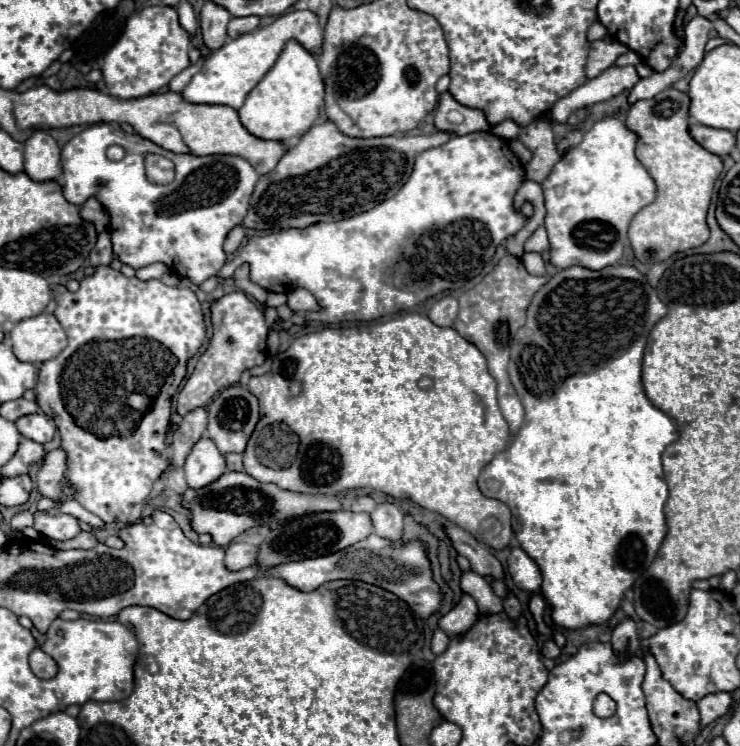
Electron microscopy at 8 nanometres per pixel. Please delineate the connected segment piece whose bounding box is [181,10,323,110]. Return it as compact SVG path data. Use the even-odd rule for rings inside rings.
M309 10L289 12L285 16L279 16L273 24L265 28L257 28L255 32L247 32L235 40L225 42L221 48L217 48L211 54L211 58L203 64L203 68L191 78L191 82L185 86L181 96L193 104L225 104L239 110L245 96L269 72L271 64L275 64L279 52L283 50L283 44L291 38L299 40L309 52L317 54L323 44L323 28L319 26L317 14Z

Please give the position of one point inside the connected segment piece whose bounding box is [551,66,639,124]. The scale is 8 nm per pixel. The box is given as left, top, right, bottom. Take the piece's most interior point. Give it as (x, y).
(615, 79)

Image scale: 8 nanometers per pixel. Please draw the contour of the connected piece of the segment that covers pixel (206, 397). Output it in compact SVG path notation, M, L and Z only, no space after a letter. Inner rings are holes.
M231 292L217 300L211 308L213 338L205 354L197 360L195 372L189 376L177 398L177 412L185 416L189 410L205 406L211 398L231 384L237 384L241 374L253 366L261 366L267 360L267 332L265 314L247 298L245 292ZM263 340L263 344L261 344Z

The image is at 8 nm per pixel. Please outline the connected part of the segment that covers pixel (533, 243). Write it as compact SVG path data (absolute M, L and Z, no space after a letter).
M539 226L529 240L525 242L525 252L547 252L549 250L549 238L547 238L547 230L545 226Z

